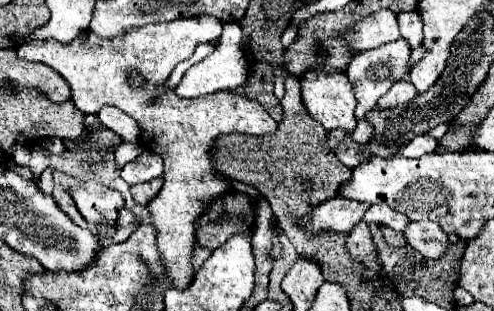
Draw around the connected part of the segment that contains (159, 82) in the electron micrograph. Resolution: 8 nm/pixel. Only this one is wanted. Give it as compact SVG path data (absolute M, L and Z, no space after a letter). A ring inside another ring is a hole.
M196 16L132 28L112 40L104 40L92 32L82 32L70 44L62 44L58 40L32 40L16 50L22 60L42 62L56 70L68 82L70 100L80 112L98 114L104 104L112 104L132 116L140 128L138 144L164 160L164 186L158 196L150 200L148 214L158 232L156 244L162 266L176 288L188 288L194 272L194 218L198 218L216 196L230 188L226 178L216 178L212 174L214 170L208 152L214 140L228 132L264 136L272 134L278 126L256 100L230 90L218 90L200 98L180 98L174 90L156 96L156 90L166 86L174 66L188 60L200 42L216 42L220 32L222 22L218 18ZM132 72L142 78L138 88L128 84Z

